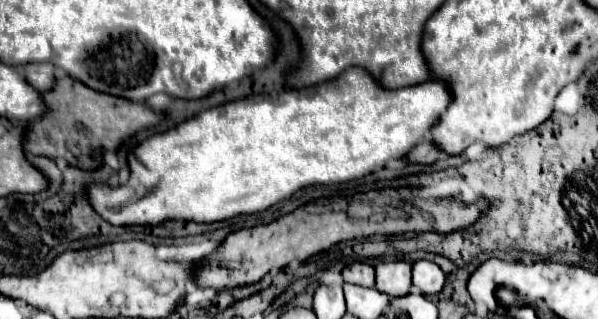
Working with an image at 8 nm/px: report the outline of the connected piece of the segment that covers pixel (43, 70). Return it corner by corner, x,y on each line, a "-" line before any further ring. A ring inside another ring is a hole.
26,64
22,68
22,76
26,78
26,82
30,82
30,86
34,86
40,92
46,92
54,86
54,66
52,64

